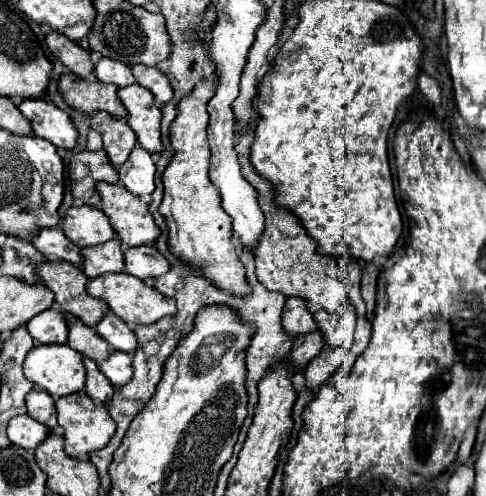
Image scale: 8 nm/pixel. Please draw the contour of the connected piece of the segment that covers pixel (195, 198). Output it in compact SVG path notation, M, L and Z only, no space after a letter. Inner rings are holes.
M216 77L202 79L198 85L180 99L178 115L170 123L170 143L174 147L174 157L162 173L164 199L160 203L160 213L168 225L168 249L184 265L190 265L196 275L208 279L216 289L224 293L244 297L250 293L246 281L246 271L238 259L236 247L232 243L232 221L220 205L220 193L208 177L210 167L210 147L206 139L208 113L206 105L214 97Z

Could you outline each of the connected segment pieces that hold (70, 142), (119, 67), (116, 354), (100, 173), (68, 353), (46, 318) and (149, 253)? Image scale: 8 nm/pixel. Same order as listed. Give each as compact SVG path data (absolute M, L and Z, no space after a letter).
M22 99L20 113L32 123L32 131L38 137L48 139L58 149L70 151L76 145L76 129L62 109L48 99Z
M102 57L94 65L94 75L102 83L114 83L118 87L126 87L126 85L134 83L134 75L132 75L130 67L124 65L124 63L120 63L120 61L108 59L108 57Z
M112 351L110 357L106 361L102 361L98 367L112 381L114 387L122 387L122 385L126 385L126 381L130 381L132 359L124 351Z
M80 151L70 157L70 189L72 197L84 205L100 205L96 181L118 183L118 173L108 161L106 151Z
M36 345L24 359L24 375L54 399L84 389L82 355L68 345Z
M56 309L42 311L26 327L36 343L66 343L66 319Z
M152 245L130 247L124 251L124 271L138 279L160 277L168 269L168 261Z

